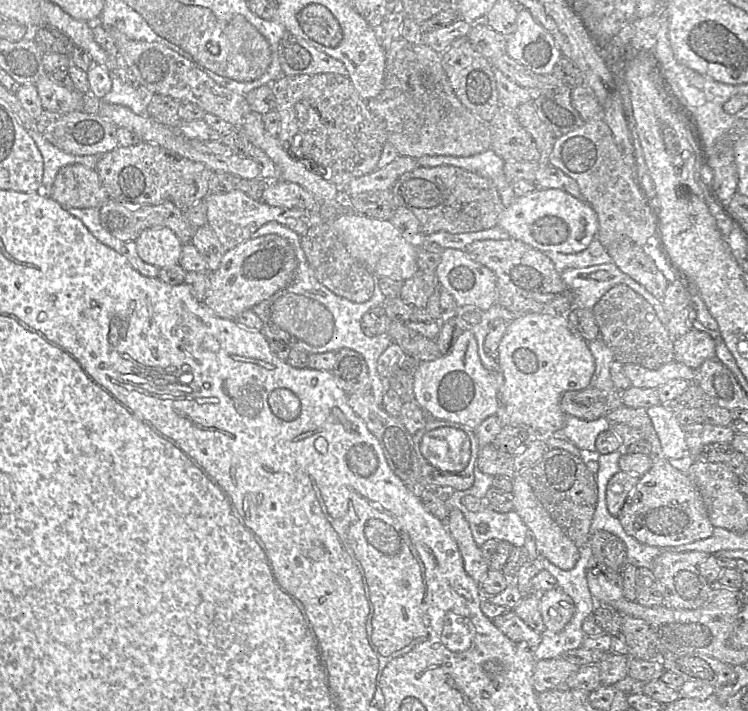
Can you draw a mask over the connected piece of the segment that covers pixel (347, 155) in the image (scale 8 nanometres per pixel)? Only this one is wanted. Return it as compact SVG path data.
M339 74L283 75L270 84L275 96L275 111L280 117L278 139L296 160L306 164L325 180L342 187L347 181L375 171L387 142L385 123L368 109L348 76Z

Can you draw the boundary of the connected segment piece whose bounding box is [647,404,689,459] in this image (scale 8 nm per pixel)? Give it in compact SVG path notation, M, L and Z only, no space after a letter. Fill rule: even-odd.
M659 404L647 409L647 414L659 438L664 456L679 459L689 454L683 427L675 413Z

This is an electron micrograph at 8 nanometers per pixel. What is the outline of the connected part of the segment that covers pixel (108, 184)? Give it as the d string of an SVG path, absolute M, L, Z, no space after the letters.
M143 141L133 146L118 146L103 154L97 162L96 171L111 200L129 207L171 202L181 209L187 209L205 199L210 193L210 178L214 172L201 162Z

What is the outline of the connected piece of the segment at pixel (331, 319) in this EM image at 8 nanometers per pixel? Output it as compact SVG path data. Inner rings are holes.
M272 221L260 227L252 234L251 238L266 235L278 235L290 242L296 252L298 268L295 279L286 288L251 309L262 320L263 328L261 332L263 335L269 341L282 341L291 349L302 350L308 354L337 352L342 348L357 351L367 363L371 392L376 402L381 404L385 391L381 376L377 371L377 361L393 340L388 334L368 337L361 328L362 316L371 308L383 305L386 300L386 296L380 290L376 278L372 297L363 303L352 302L337 296L318 281L301 248L300 235L288 227Z

